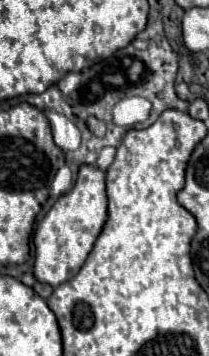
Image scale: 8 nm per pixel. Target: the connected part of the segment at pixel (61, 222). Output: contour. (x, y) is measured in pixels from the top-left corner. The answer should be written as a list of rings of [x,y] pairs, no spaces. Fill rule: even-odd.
[[[80,165],[74,187],[64,193],[48,211],[48,215],[38,223],[34,235],[36,259],[34,277],[42,283],[58,287],[70,281],[86,261],[94,247],[104,223],[108,219],[108,199],[106,199],[106,173],[96,165]]]

